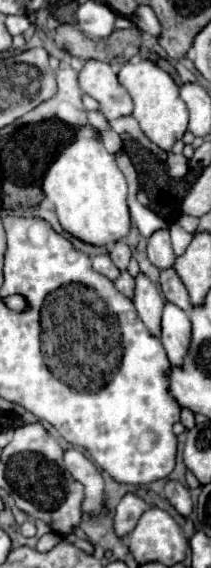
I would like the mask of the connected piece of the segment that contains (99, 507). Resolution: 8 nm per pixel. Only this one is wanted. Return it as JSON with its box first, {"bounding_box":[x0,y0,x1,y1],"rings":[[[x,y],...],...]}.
{"bounding_box":[63,448,103,514],"rings":[[[71,448],[65,452],[63,462],[71,476],[83,484],[85,488],[85,500],[83,500],[83,512],[99,514],[103,512],[103,476],[97,470],[97,466],[79,450]]]}

